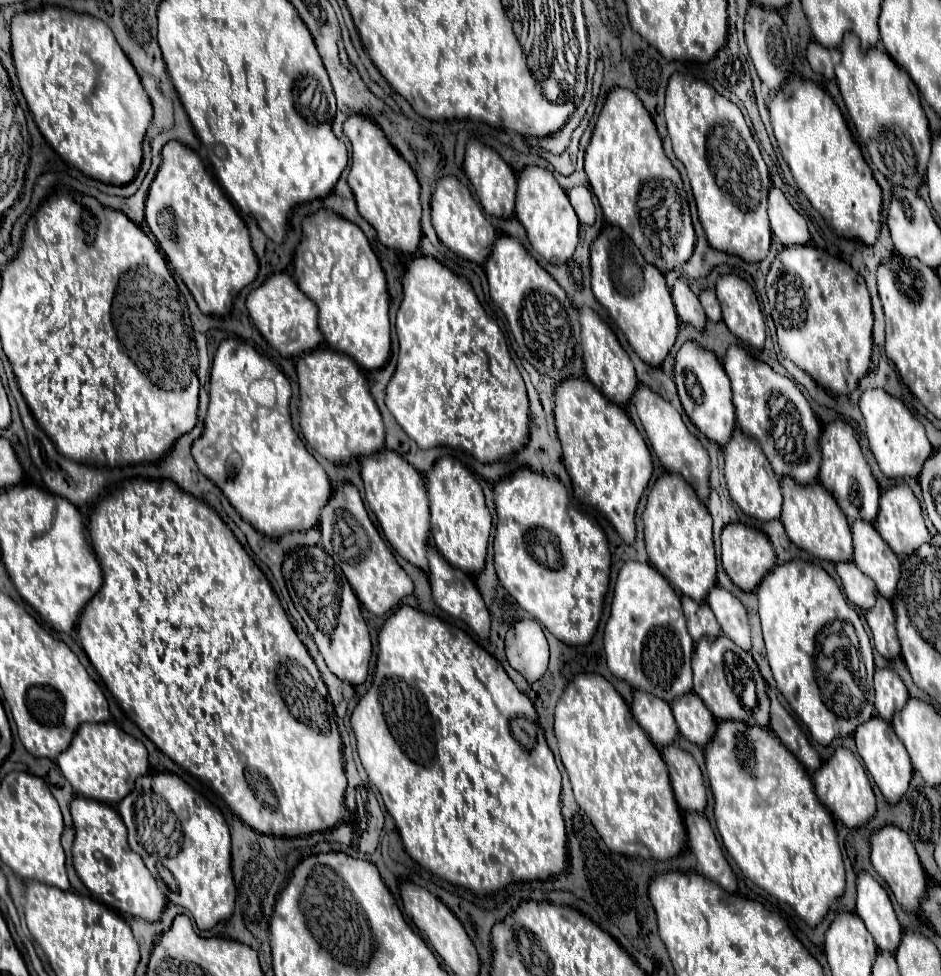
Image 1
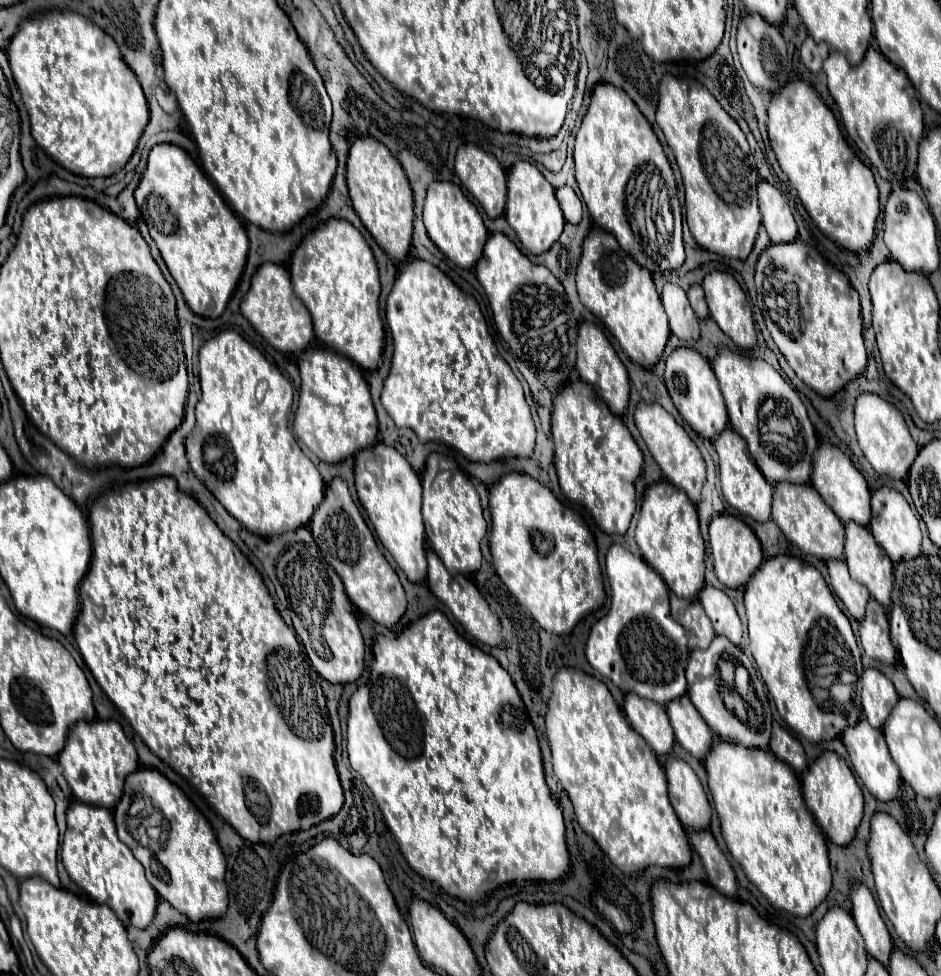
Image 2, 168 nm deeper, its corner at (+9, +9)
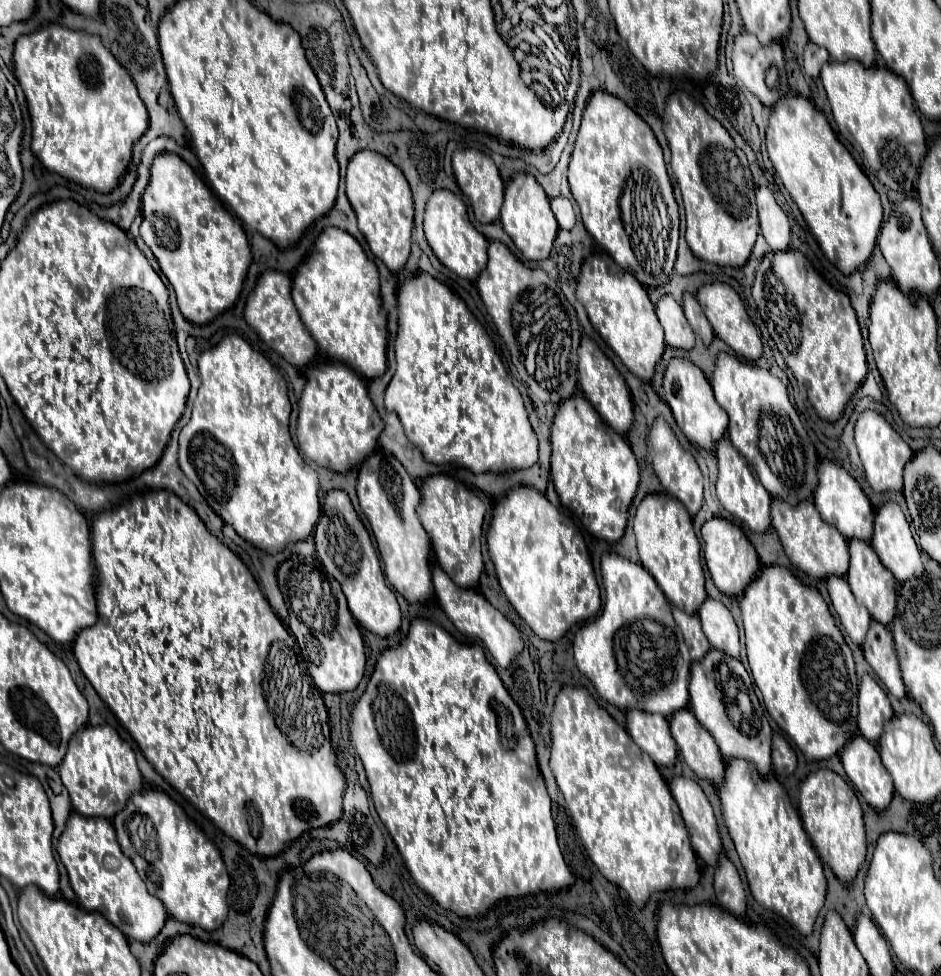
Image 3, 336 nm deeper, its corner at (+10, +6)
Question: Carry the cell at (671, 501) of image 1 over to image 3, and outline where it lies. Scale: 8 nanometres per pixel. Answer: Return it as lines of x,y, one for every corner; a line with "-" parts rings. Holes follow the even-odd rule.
664,493
646,495
636,509
634,533
638,541
640,563
654,577
666,599
686,613
696,613
706,599
704,569
700,561
700,543
692,527
692,517
684,509
684,505

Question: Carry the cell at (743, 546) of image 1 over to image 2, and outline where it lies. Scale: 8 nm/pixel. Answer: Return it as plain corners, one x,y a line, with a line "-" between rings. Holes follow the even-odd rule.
719,514
709,524
709,544
711,544
711,558
715,562
715,574
719,582
727,588
741,588
747,584
755,568
763,562
763,550
755,536
755,532
739,518
731,514

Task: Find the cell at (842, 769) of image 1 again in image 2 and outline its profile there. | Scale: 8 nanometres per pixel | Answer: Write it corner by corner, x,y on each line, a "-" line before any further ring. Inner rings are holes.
831,750
823,752
803,774
803,798
831,842
847,846
853,840
855,828
863,818
863,792
845,758

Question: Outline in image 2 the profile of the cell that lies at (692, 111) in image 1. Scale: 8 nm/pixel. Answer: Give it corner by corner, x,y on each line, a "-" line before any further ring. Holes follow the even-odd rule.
665,74
659,84
657,124
679,164
685,184
687,224
697,244
709,252
745,260
761,226
757,206
759,174
749,162
749,144
739,124
699,82

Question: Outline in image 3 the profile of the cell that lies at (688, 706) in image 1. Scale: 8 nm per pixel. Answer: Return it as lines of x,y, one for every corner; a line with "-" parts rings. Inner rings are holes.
688,709
676,711
670,717
670,731
686,765
696,773
696,777
720,785
724,781
726,763
714,737
696,721
696,717
692,717

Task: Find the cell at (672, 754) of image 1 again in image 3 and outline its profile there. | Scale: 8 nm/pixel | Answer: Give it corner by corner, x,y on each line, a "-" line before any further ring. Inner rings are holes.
674,777
670,781
670,791
690,829
694,851
706,865
716,867
716,857
722,855
722,841
714,811
704,791
694,779
688,777

